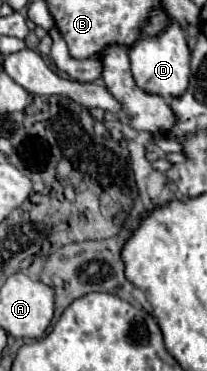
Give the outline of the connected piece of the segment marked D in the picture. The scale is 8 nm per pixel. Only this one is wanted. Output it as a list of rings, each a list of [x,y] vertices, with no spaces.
[[[169,18],[169,28],[161,36],[143,38],[129,50],[131,72],[137,86],[143,92],[157,94],[163,98],[179,98],[189,84],[189,48],[183,30],[175,20]]]

